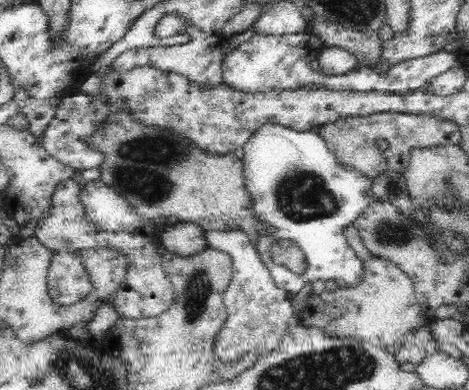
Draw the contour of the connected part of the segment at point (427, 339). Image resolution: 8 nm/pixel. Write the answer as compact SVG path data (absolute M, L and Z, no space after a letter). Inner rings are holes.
M430 318L423 326L409 332L404 342L395 350L396 360L402 364L411 362L412 364L420 364L427 356L438 354L438 341L430 330L429 323L436 321Z

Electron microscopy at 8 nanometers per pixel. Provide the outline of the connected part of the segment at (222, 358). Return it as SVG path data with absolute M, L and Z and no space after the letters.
M226 229L220 232L205 232L207 246L231 256L233 275L223 296L227 309L227 318L216 332L212 353L220 362L235 364L249 353L256 355L256 360L265 353L272 352L281 343L282 335L292 324L293 306L286 291L276 286L269 268L261 261L257 249L241 229Z

